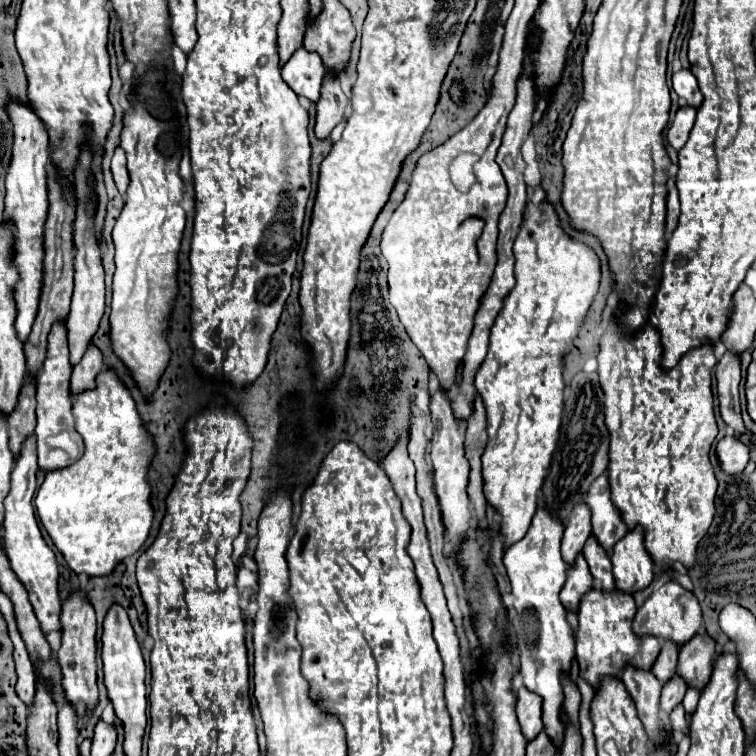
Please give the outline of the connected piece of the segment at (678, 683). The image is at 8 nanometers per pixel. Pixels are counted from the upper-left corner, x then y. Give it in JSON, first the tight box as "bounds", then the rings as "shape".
{"bounds":[661,676,687,714],"shape":[[[679,676],[671,678],[671,680],[663,686],[663,694],[661,694],[661,710],[663,710],[665,714],[671,714],[671,710],[683,702],[685,690],[687,690],[687,684],[685,684]]]}

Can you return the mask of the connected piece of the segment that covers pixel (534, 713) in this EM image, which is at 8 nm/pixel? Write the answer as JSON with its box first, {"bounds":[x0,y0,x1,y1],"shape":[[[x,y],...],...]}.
{"bounds":[517,688,543,742],"shape":[[[527,688],[517,690],[517,720],[521,724],[521,732],[527,738],[527,742],[535,740],[535,736],[543,730],[541,722],[541,698]]]}

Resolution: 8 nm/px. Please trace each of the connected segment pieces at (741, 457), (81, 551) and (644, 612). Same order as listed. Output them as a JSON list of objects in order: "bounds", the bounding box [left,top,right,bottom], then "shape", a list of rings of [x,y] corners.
[{"bounds":[717,434,749,474],"shape":[[[727,434],[717,442],[717,458],[727,474],[743,472],[749,462],[749,448],[735,434]]]},{"bounds":[35,370,155,578],"shape":[[[113,370],[101,372],[97,376],[97,388],[87,390],[75,398],[73,416],[75,430],[85,442],[85,454],[75,464],[63,470],[49,472],[45,476],[45,482],[35,496],[37,516],[75,574],[87,574],[89,578],[107,576],[123,558],[135,554],[149,534],[153,508],[149,502],[151,488],[147,484],[147,472],[155,456],[155,446],[141,424],[137,406],[129,390],[119,382]]]},{"bounds":[633,580,703,646],"shape":[[[665,580],[637,610],[635,620],[633,620],[633,632],[637,636],[655,636],[659,640],[683,646],[701,630],[701,624],[703,624],[701,608],[699,608],[697,598],[685,588],[681,588],[675,580]]]}]

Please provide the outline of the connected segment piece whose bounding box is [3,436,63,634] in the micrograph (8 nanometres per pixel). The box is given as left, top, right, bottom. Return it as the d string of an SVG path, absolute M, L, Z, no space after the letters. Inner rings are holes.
M35 436L27 438L21 448L21 456L15 462L11 474L11 490L5 498L5 522L3 522L3 540L5 540L5 554L9 558L11 570L25 586L29 594L29 602L33 612L39 620L39 626L45 634L57 630L63 632L61 626L61 598L59 598L59 568L53 550L41 536L35 510L33 510L33 494L35 494L35 472L37 472L37 452L35 452Z

